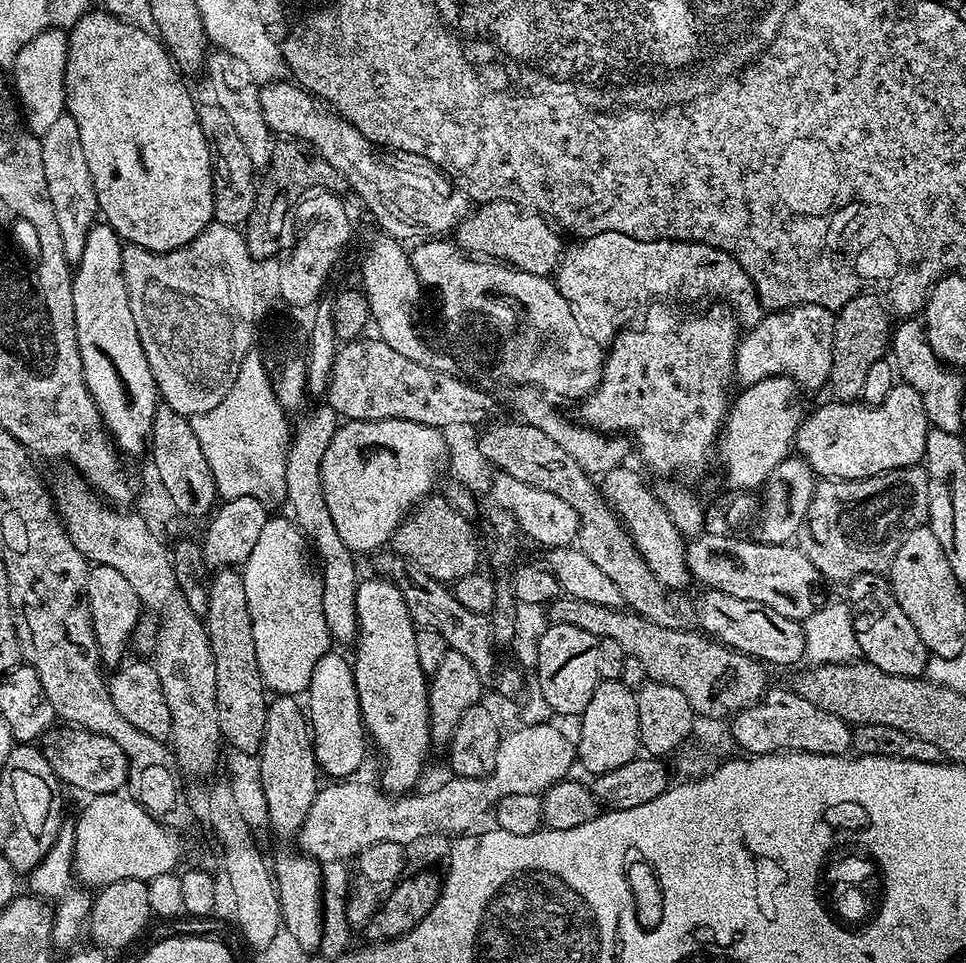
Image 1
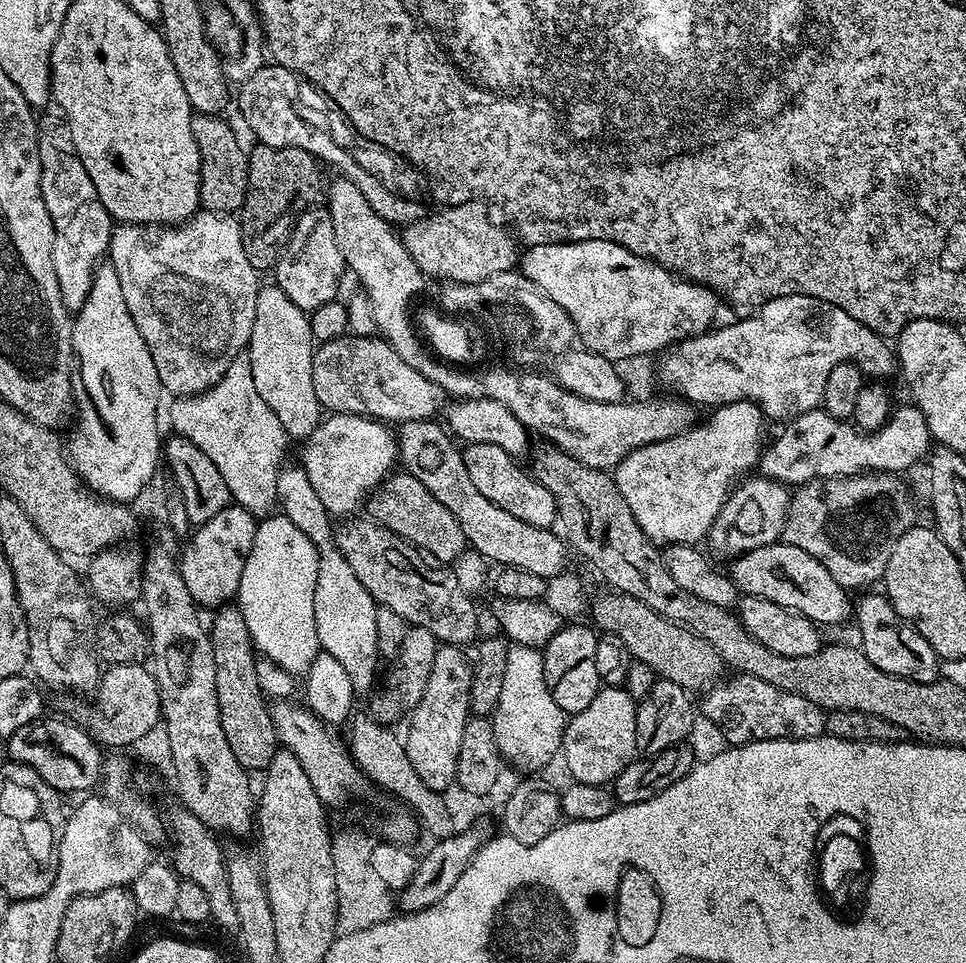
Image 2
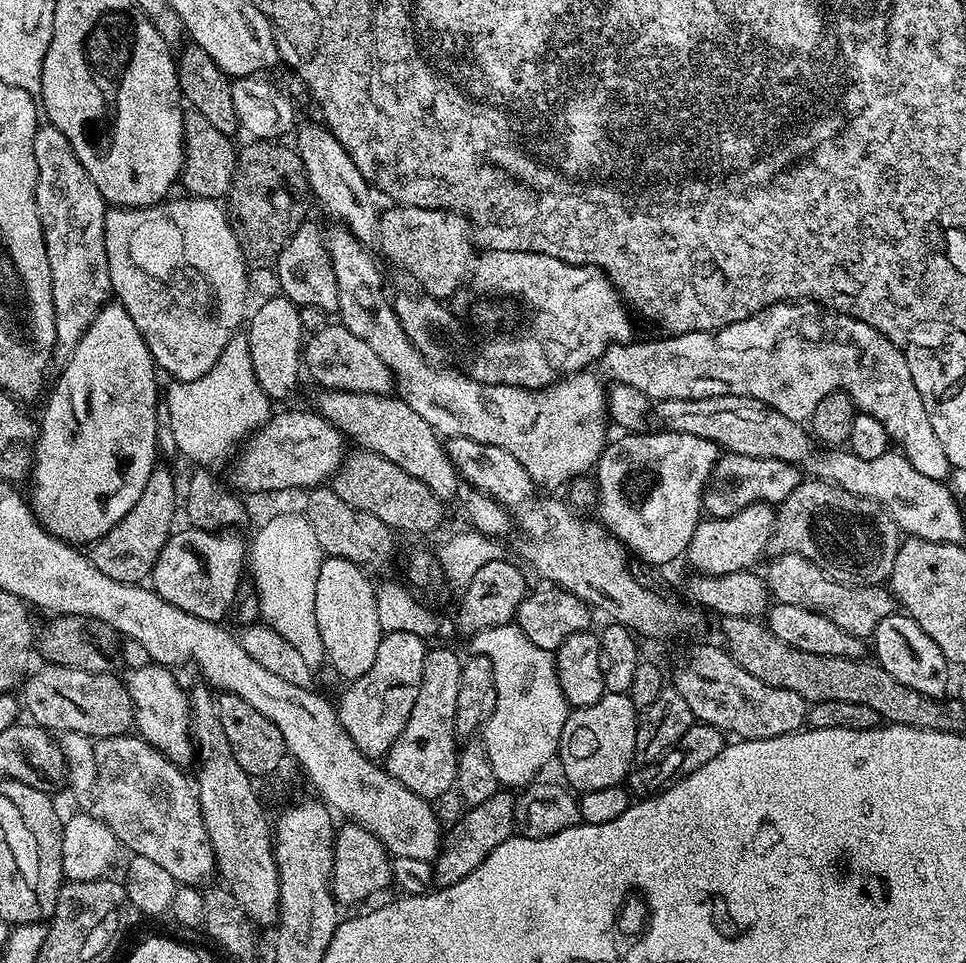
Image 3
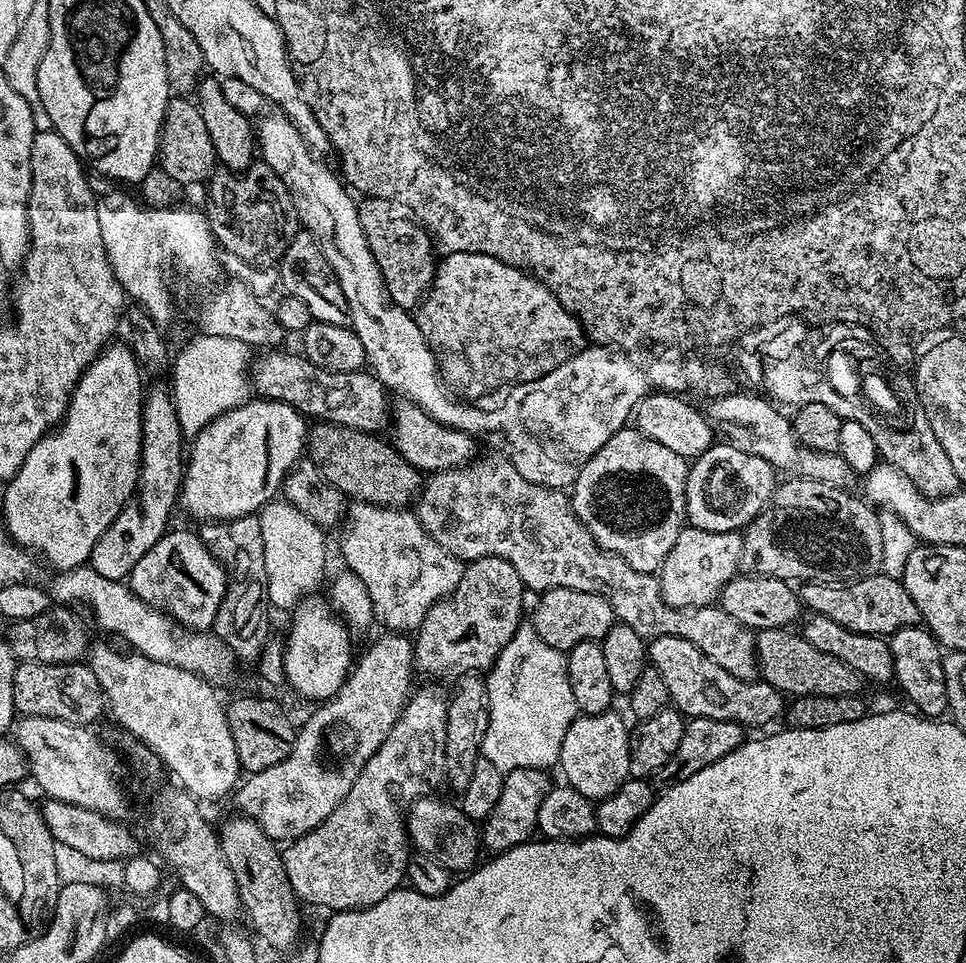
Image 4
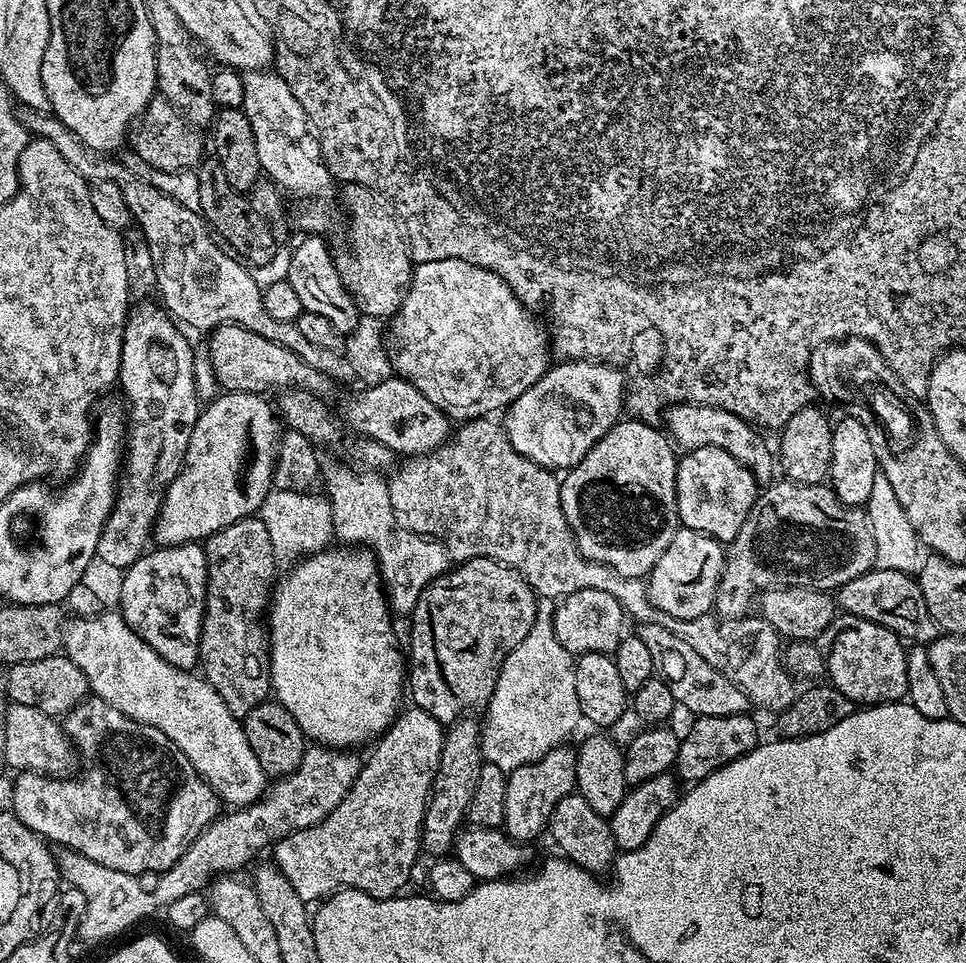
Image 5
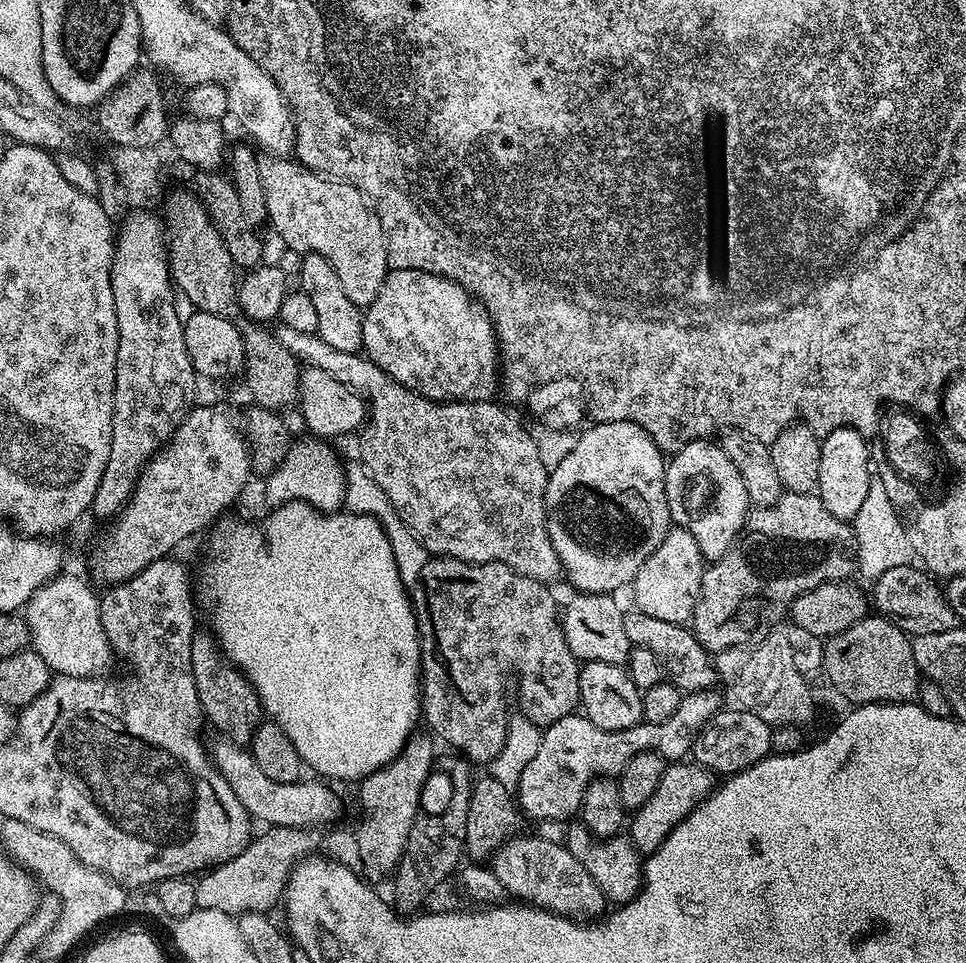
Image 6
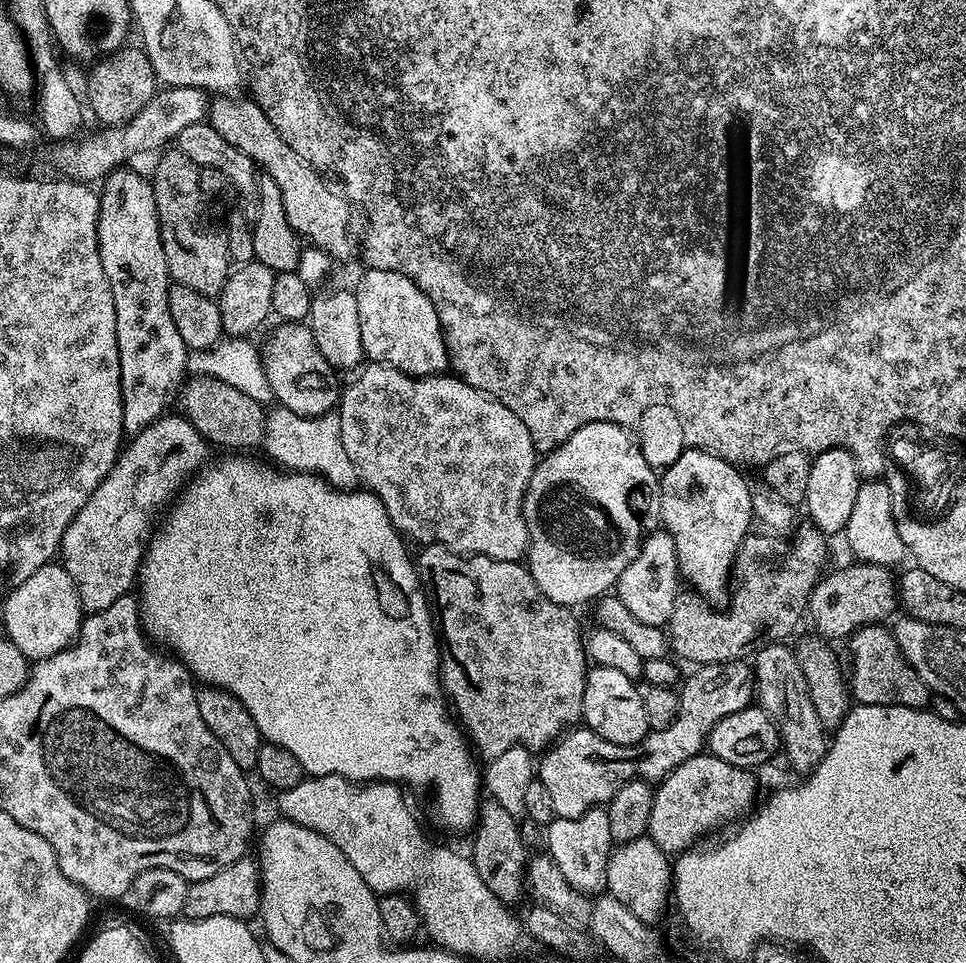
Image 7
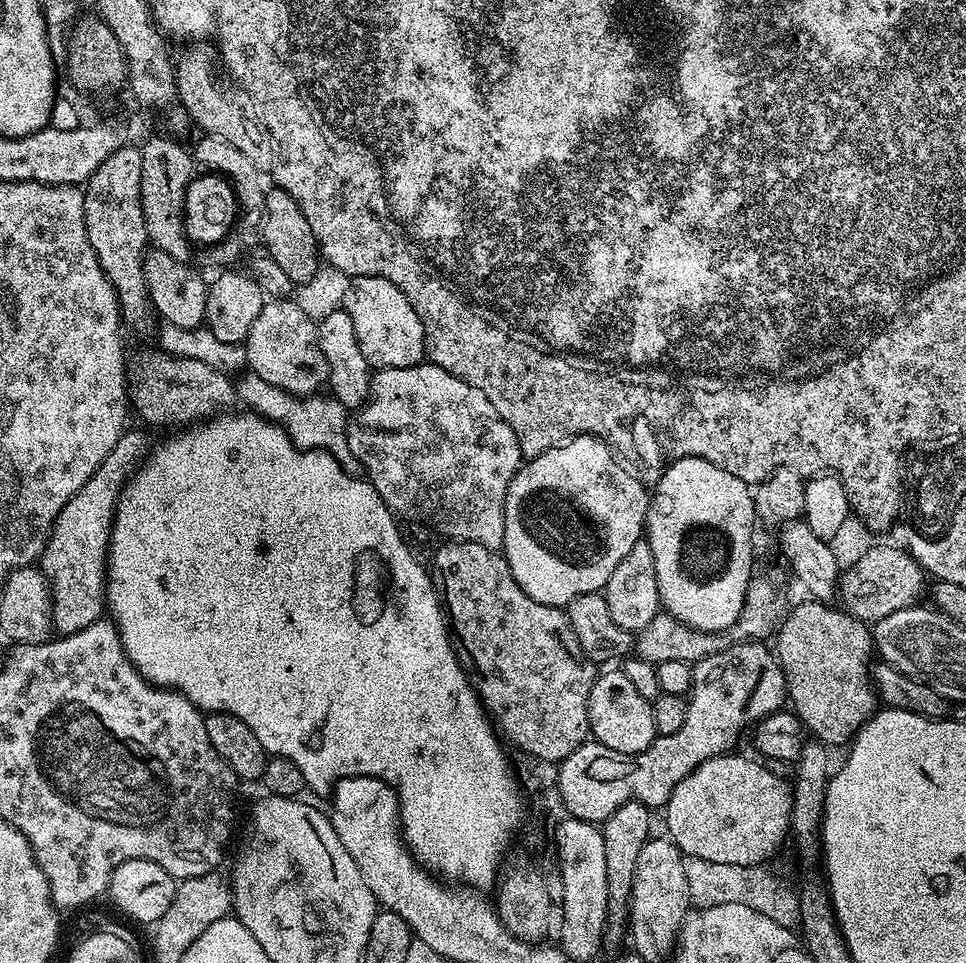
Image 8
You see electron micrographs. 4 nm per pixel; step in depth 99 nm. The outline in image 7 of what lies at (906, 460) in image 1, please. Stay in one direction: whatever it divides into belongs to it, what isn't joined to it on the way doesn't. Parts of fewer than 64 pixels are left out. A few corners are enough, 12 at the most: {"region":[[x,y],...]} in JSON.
{"region":[[690,448],[660,476],[681,577],[729,595],[752,493],[737,465]]}

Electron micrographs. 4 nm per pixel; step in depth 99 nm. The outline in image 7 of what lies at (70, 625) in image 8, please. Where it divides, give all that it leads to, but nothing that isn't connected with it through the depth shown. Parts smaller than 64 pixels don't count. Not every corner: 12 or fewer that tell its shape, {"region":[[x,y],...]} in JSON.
{"region":[[185,416],[121,447],[59,559],[85,613],[129,595],[156,515],[209,463]]}

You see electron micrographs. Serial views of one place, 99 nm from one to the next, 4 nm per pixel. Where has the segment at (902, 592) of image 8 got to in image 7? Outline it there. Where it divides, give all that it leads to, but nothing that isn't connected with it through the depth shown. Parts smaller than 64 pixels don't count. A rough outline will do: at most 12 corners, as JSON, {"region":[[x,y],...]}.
{"region":[[853,562],[808,597],[825,641],[843,641],[898,608],[891,567]]}

